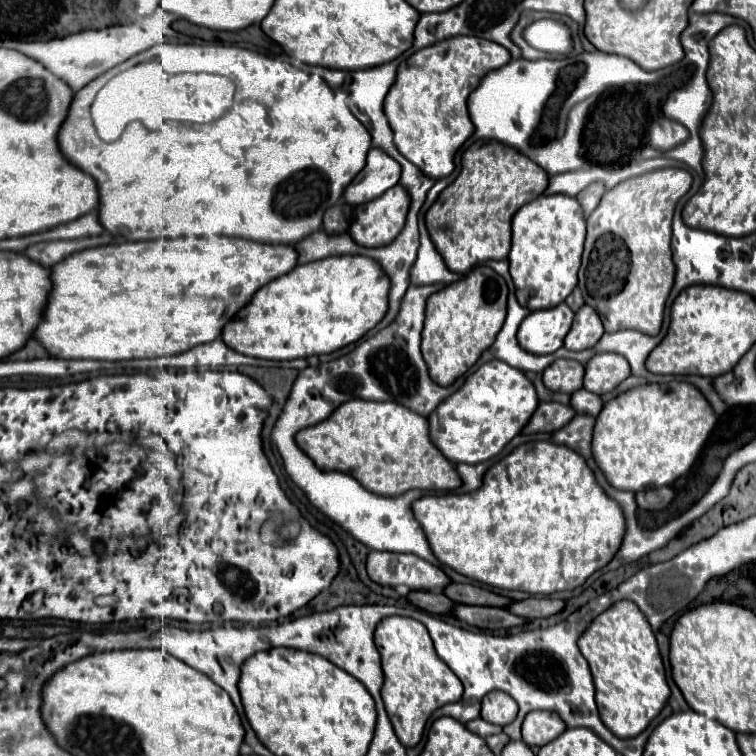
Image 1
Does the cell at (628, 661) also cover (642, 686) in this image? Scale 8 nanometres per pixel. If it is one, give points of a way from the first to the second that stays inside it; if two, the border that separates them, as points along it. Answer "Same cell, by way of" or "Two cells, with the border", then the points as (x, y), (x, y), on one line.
Same cell, by way of (633, 683)

